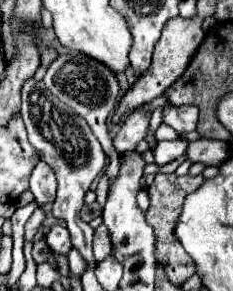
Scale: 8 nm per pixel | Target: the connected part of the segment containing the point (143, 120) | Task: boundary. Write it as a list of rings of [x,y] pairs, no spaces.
[[[165,94],[153,99],[151,103],[147,103],[145,107],[139,107],[135,109],[131,115],[125,117],[119,133],[115,135],[113,139],[113,145],[117,149],[117,153],[129,153],[129,151],[135,151],[139,141],[143,141],[149,133],[149,121],[151,121],[151,115],[157,107],[163,107],[170,105],[167,101]]]

